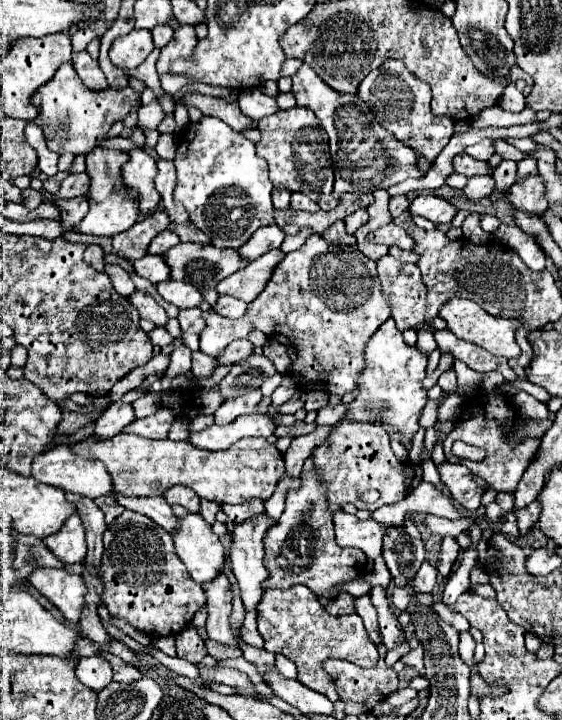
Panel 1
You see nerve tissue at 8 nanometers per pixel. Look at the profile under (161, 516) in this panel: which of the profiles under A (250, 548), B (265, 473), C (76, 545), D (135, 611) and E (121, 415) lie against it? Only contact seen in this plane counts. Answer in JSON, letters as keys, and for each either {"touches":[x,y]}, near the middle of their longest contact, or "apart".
{"A":"apart","B":{"touches":[137,496]},"C":"apart","D":{"touches":[149,518]},"E":"apart"}

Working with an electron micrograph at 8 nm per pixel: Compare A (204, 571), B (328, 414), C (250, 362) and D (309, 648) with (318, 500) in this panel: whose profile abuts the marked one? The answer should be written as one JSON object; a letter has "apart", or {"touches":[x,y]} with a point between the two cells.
{"A":"apart","B":"apart","C":"apart","D":{"touches":[292,586]}}

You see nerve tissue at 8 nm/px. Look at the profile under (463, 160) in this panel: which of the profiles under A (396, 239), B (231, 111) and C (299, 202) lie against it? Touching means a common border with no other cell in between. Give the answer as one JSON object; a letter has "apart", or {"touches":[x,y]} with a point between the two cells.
{"A":"apart","B":"apart","C":"apart"}

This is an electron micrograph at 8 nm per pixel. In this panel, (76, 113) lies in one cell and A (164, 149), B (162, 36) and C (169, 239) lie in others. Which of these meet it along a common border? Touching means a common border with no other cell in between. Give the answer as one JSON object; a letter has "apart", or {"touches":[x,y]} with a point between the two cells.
{"A":"apart","B":"apart","C":"apart"}

